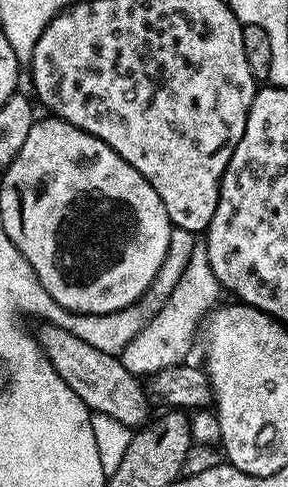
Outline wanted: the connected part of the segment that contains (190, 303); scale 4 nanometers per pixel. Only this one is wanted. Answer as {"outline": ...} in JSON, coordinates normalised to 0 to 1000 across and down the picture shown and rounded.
{"outline":[[[681,493],[642,561],[615,577],[587,618],[444,700],[420,723],[434,758],[486,774],[521,774],[576,756],[639,747],[670,708],[663,696],[684,680],[684,667],[694,669],[719,647],[743,637],[771,598],[753,569],[740,565],[736,546],[726,544],[715,493]]]}

